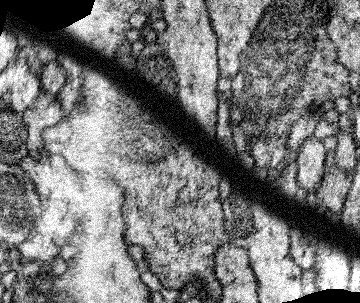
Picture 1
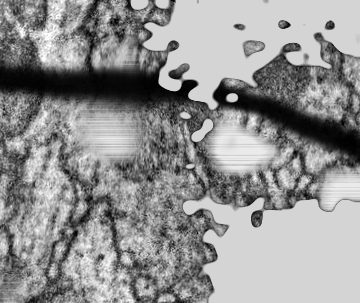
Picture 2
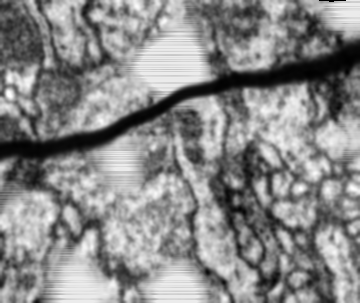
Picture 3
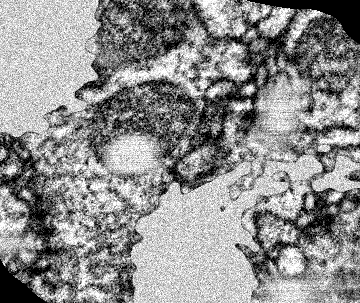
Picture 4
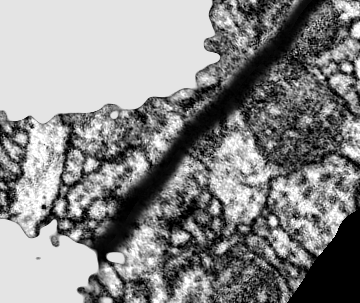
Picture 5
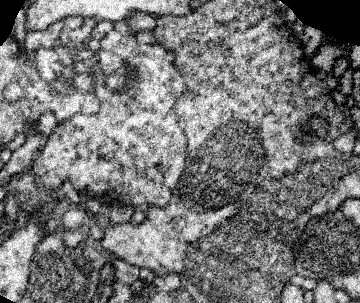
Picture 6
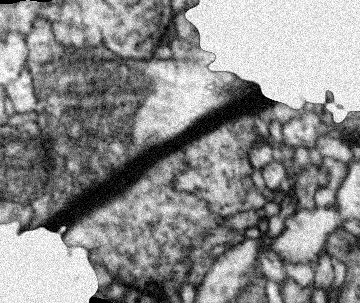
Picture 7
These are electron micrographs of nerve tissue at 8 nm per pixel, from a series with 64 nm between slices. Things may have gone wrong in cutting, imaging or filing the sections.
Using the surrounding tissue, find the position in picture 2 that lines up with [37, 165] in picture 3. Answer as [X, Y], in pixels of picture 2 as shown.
[50, 161]

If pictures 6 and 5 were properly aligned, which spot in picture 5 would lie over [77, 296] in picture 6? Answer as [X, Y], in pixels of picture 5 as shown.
[263, 282]

